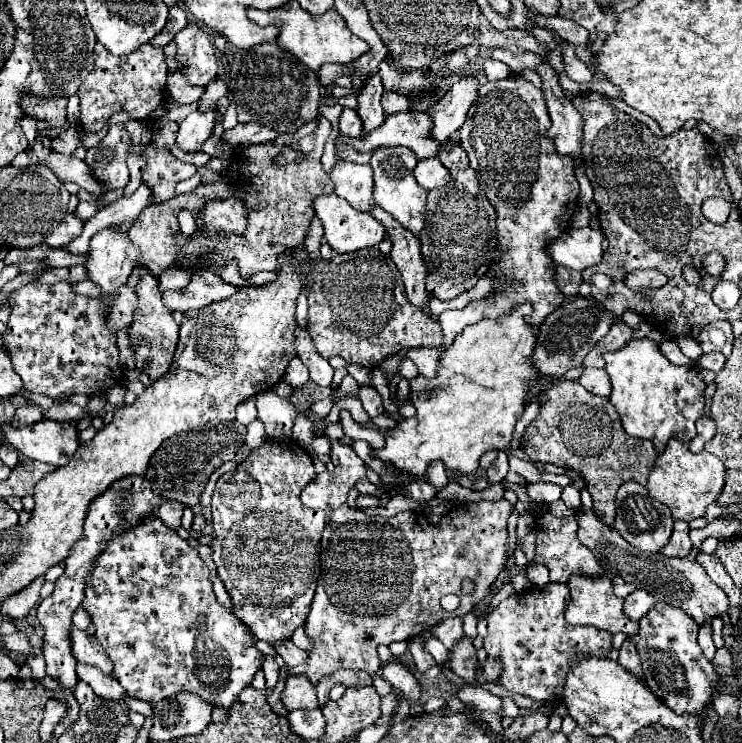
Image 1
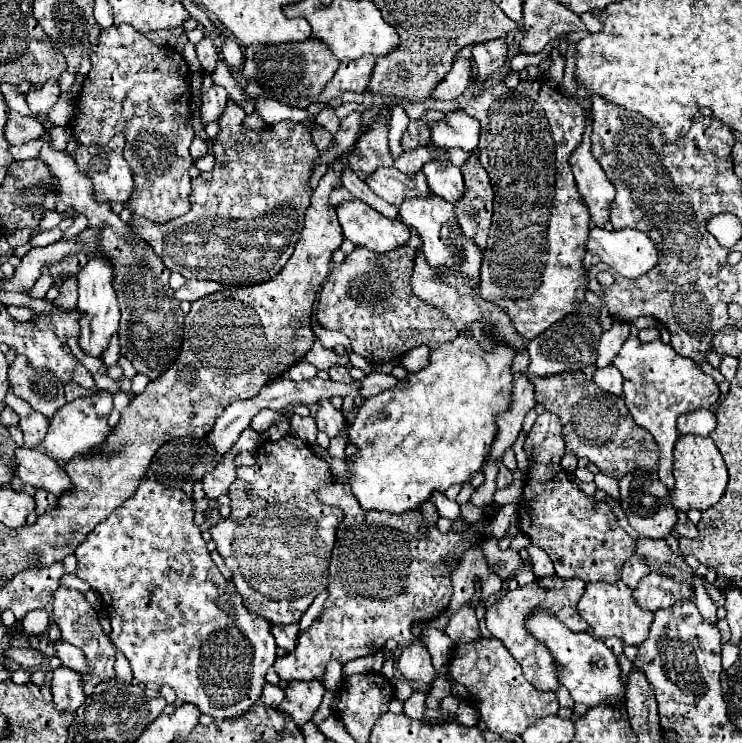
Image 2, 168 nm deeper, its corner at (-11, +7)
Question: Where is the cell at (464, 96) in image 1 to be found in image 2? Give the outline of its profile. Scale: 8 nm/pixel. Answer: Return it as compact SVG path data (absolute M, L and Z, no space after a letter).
M506 38L474 44L472 46L472 60L474 60L476 70L478 70L476 88L482 88L482 82L486 82L486 78L492 76L496 70L500 70L508 60Z

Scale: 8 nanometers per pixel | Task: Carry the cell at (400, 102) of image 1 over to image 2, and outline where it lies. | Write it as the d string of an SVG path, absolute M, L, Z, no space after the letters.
M394 108L392 112L392 118L390 118L390 130L388 130L388 142L390 142L390 154L392 154L392 160L396 160L398 156L402 156L402 146L400 146L400 138L402 134L406 132L408 128L408 114L404 108Z

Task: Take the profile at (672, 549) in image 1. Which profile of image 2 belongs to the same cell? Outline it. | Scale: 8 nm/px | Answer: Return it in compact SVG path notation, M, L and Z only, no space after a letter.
M678 512L678 522L676 522L674 530L676 530L680 536L686 536L686 538L698 538L696 526L688 520L688 516L686 516L684 512Z

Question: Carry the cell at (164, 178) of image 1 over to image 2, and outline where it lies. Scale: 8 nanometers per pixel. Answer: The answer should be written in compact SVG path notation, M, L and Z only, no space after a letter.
M110 26L100 30L98 42L92 46L90 52L92 70L88 72L86 80L82 82L80 96L74 100L74 116L70 120L72 136L88 146L88 144L108 144L108 140L116 134L124 134L126 145L124 160L128 160L134 176L134 190L128 200L130 212L152 220L156 224L164 224L174 220L190 210L190 176L188 168L194 164L190 156L190 144L194 140L194 128L190 124L190 76L188 64L184 58L172 50L152 44L144 34L136 32L132 26Z

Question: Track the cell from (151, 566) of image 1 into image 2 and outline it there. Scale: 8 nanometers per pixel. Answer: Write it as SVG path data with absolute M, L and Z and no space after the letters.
M142 480L140 486L136 488L134 496L128 498L120 508L116 508L116 512L112 512L112 516L108 516L108 520L100 522L100 526L92 534L88 534L88 540L84 540L84 544L80 544L74 554L78 558L76 576L82 578L84 582L88 582L92 586L92 590L96 590L102 596L102 602L104 602L104 608L108 612L108 620L112 626L110 640L128 658L132 676L140 684L148 684L148 682L156 682L160 686L168 684L170 688L174 688L178 698L182 698L188 704L194 704L196 708L200 708L202 714L210 714L216 722L228 720L232 716L242 716L262 696L262 688L266 684L266 680L264 680L266 670L276 660L276 642L272 638L270 624L264 618L248 612L248 608L244 608L242 596L240 596L240 592L236 592L236 586L232 584L232 580L226 580L220 574L220 570L216 568L216 564L212 562L206 542L202 538L200 526L194 524L194 500L182 488L164 488L162 484L156 484L152 480Z

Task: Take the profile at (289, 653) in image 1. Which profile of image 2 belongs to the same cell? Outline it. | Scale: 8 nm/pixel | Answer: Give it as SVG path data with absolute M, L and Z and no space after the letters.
M272 624L270 630L272 630L272 636L280 648L284 648L286 652L292 652L296 648L296 638L298 638L298 630L300 630L298 624L292 624L292 626Z

